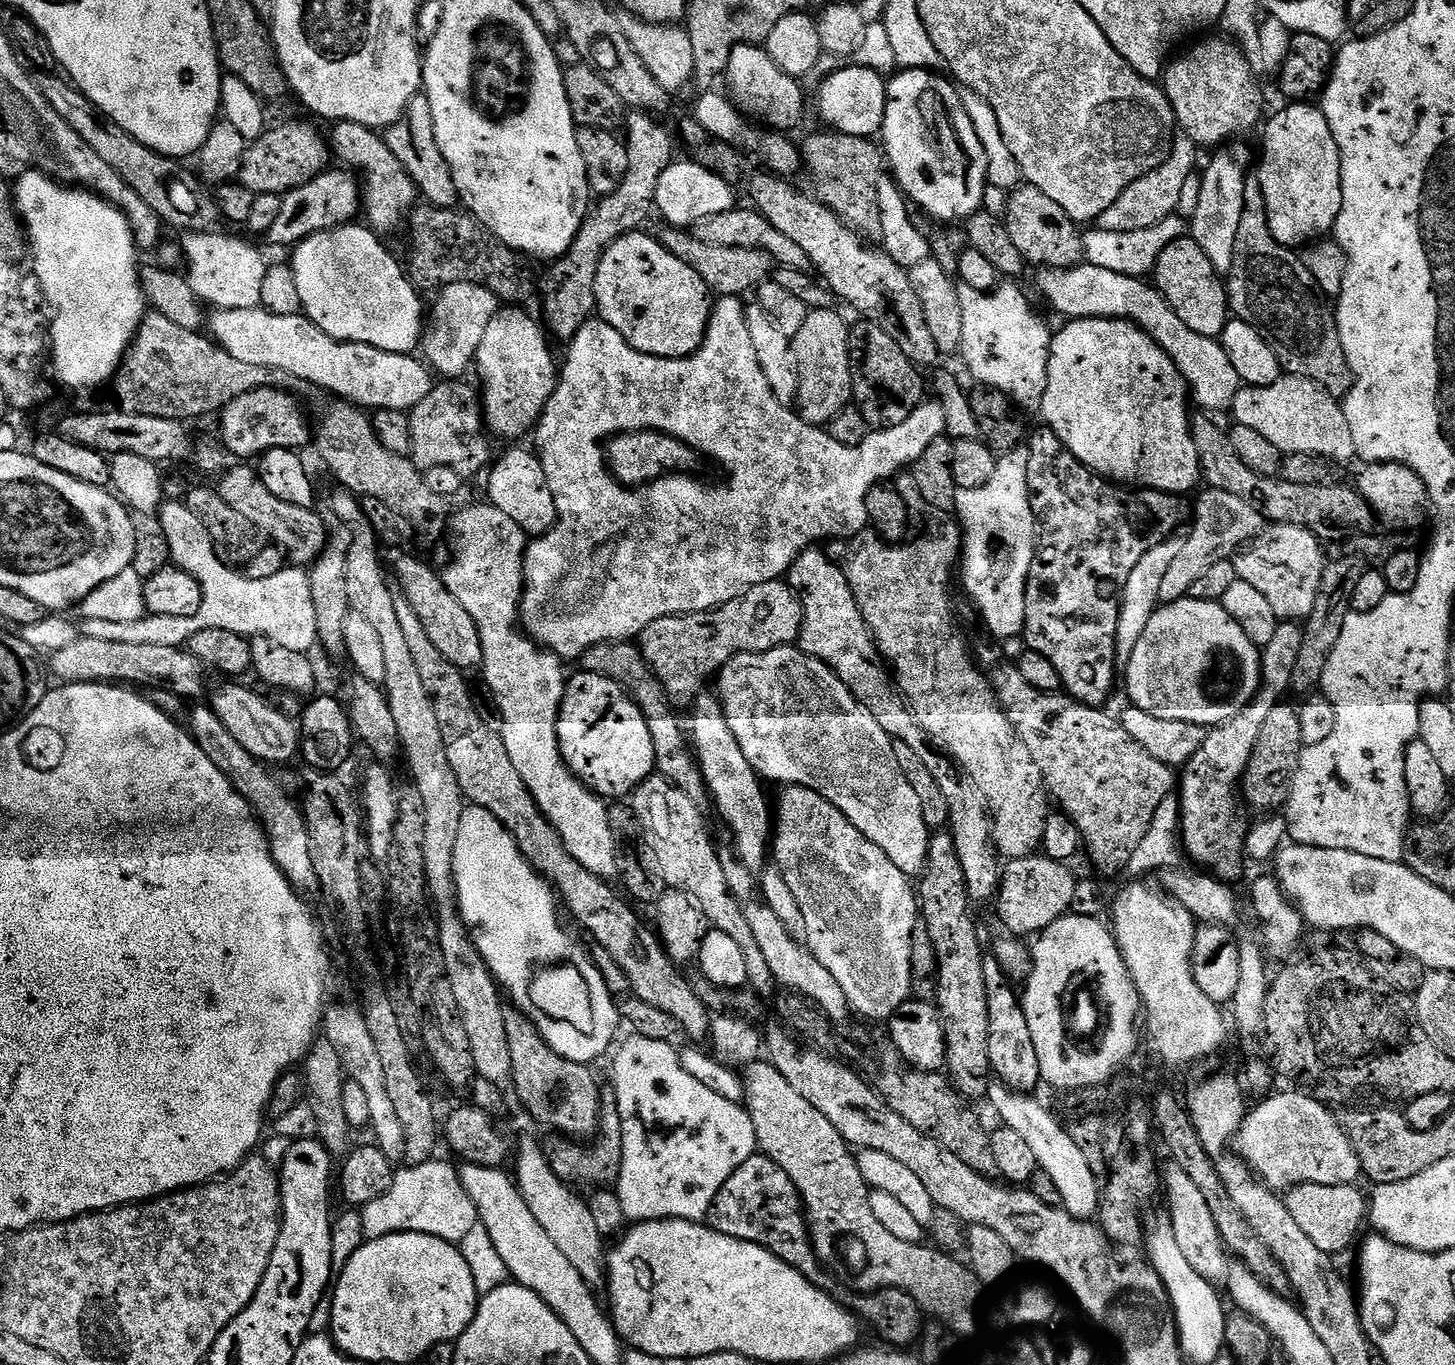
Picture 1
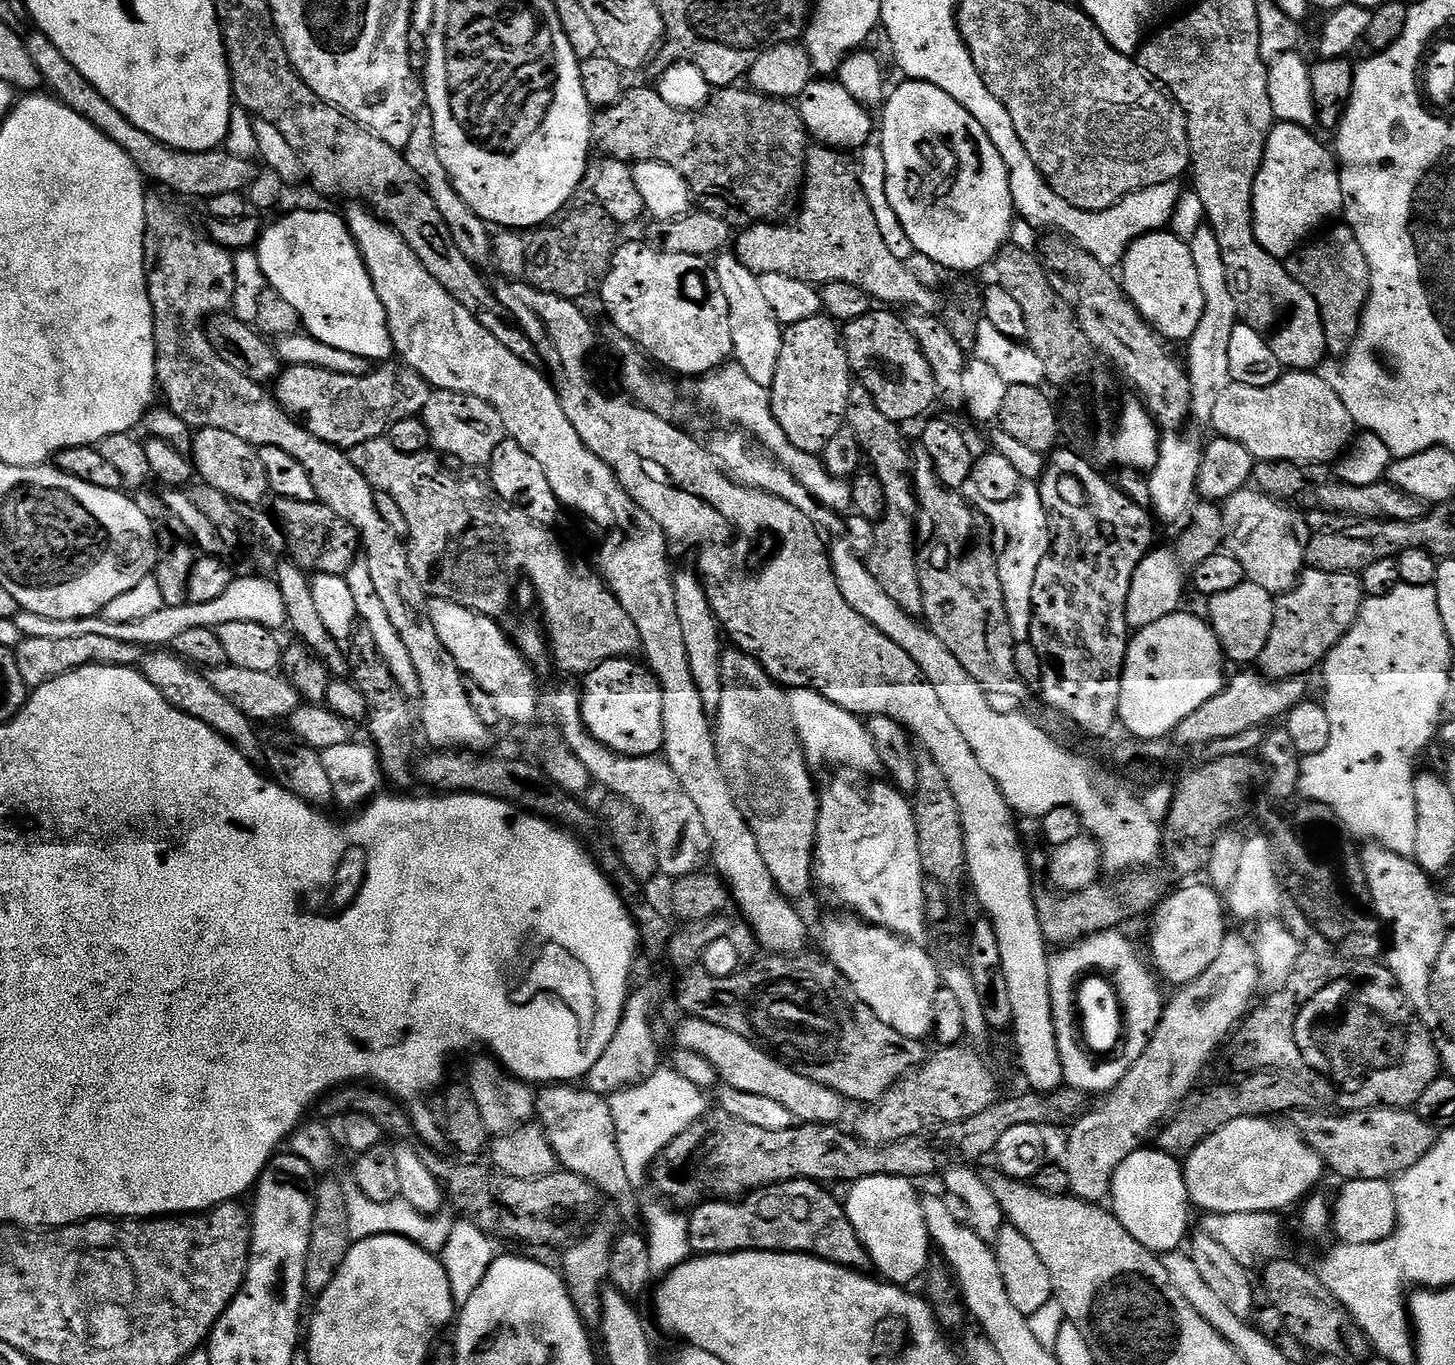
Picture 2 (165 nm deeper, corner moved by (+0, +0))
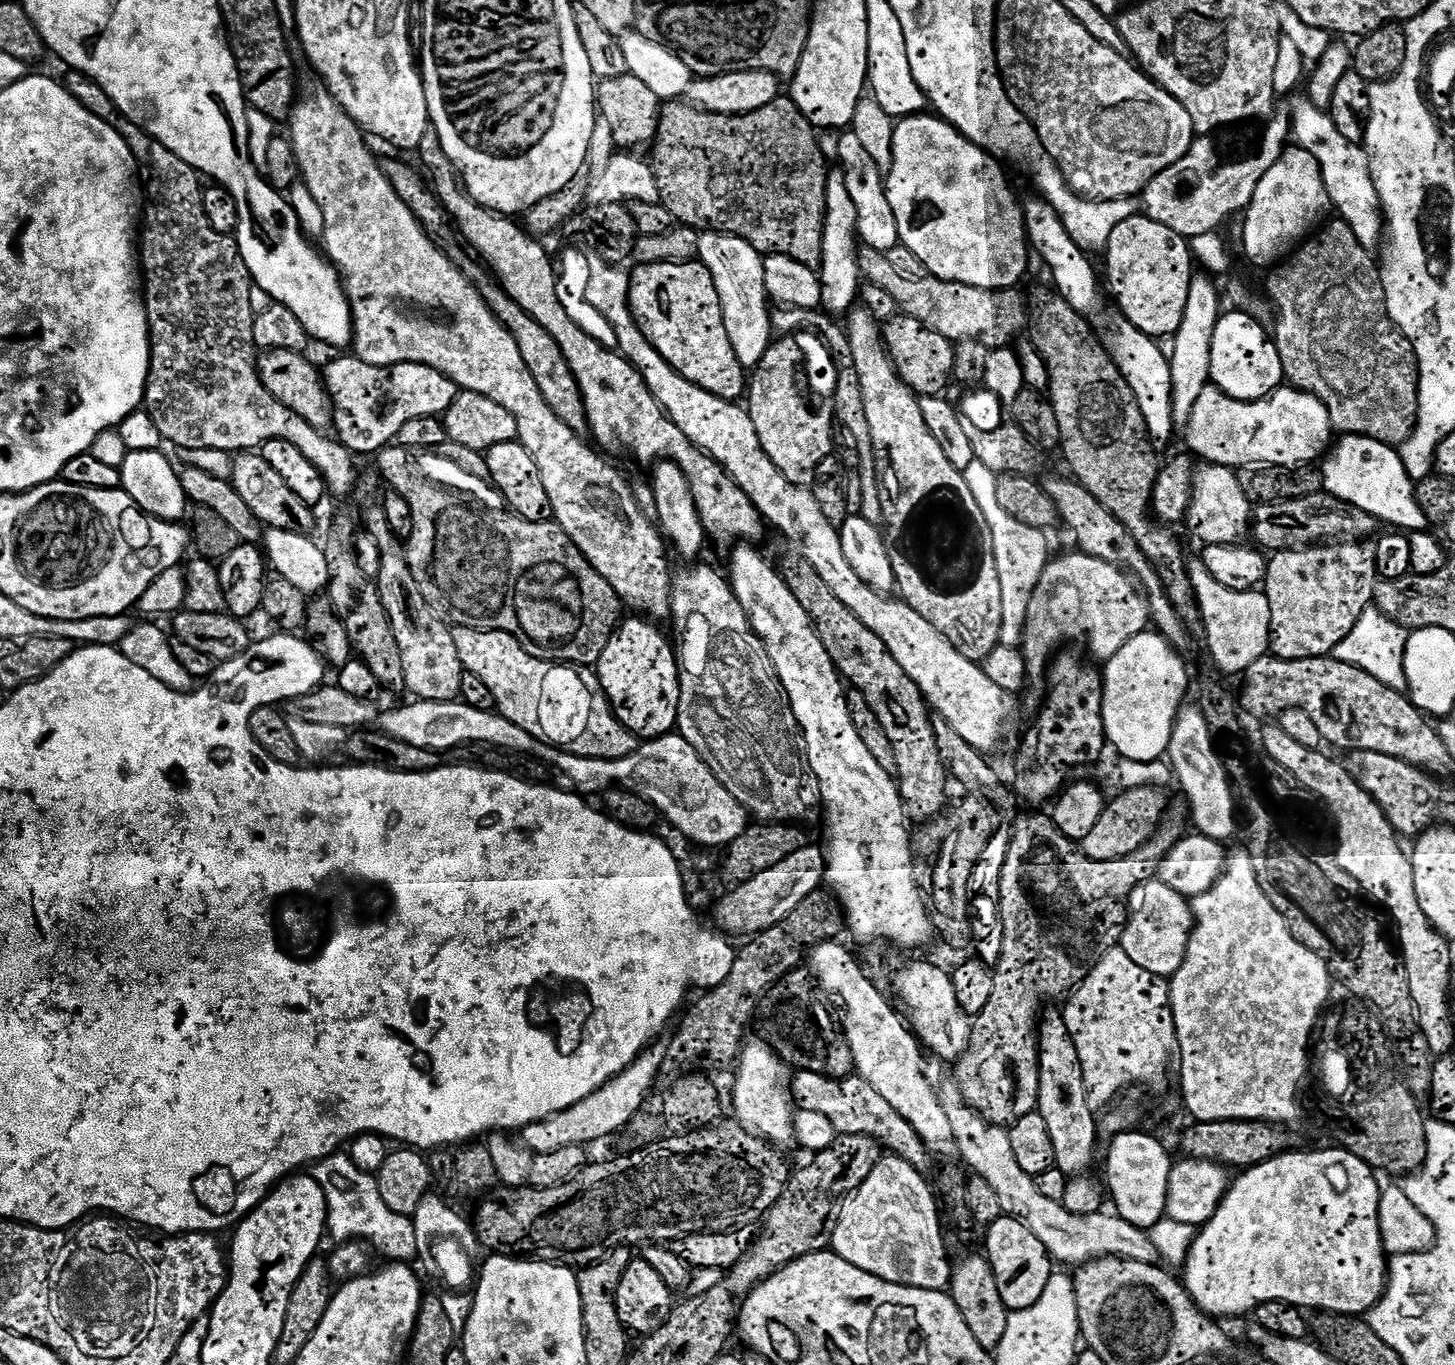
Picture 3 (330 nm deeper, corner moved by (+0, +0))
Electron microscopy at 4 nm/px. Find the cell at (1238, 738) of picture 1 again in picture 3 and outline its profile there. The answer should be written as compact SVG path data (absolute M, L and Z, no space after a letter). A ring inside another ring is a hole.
M1325 542L1310 548L1277 552L1268 561L1262 591L1270 602L1271 655L1279 660L1301 660L1331 656L1333 650L1354 630L1358 618L1373 603L1376 595L1376 549L1368 542Z

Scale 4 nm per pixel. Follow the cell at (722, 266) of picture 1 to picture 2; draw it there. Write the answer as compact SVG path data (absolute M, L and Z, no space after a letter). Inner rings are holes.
M812 146L808 148L808 159L807 172L802 181L802 197L804 196L804 205L800 208L800 217L797 218L796 224L792 224L789 228L772 228L771 223L761 222L758 224L753 224L741 231L740 236L735 237L734 240L734 254L740 260L742 266L746 266L746 270L750 270L756 276L765 276L766 274L786 274L786 278L798 278L798 282L806 282L813 286L823 286L829 284L830 282L850 282L854 286L858 286L861 290L865 292L869 298L873 301L881 300L884 304L901 304L904 308L912 308L908 310L915 310L920 314L932 314L941 307L942 301L936 297L938 294L936 288L927 288L922 286L922 282L918 282L918 278L914 278L914 274L910 274L910 270L906 270L903 260L894 258L894 254L890 254L890 250L886 247L886 241L882 239L882 234L878 230L878 222L874 219L874 210L870 210L870 202L866 198L866 194L862 190L860 185L860 179L856 176L856 168L847 160L849 158L843 151L837 150L835 148L829 148L825 146Z

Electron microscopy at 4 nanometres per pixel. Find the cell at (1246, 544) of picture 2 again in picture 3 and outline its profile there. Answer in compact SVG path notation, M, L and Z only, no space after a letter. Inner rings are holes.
M1208 464L1204 469L1197 471L1194 476L1192 486L1192 500L1188 503L1186 521L1188 528L1201 540L1201 545L1209 544L1238 544L1245 539L1244 535L1249 535L1250 525L1254 520L1254 504L1250 499L1246 484L1243 479L1236 477L1237 473L1233 469L1221 464Z

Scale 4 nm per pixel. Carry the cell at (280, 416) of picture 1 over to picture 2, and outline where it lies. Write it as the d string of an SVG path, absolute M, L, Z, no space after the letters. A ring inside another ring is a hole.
M294 364L276 377L274 395L282 410L310 430L314 438L347 450L362 442L379 440L394 422L423 413L430 395L428 381L407 366L388 367L392 366L376 366L363 376L355 376Z

